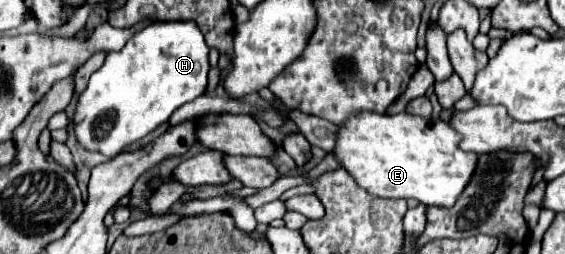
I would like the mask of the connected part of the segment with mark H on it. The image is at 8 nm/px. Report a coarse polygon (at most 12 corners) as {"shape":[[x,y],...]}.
{"shape":[[155,21],[77,97],[77,141],[113,159],[203,95],[197,23]]}

